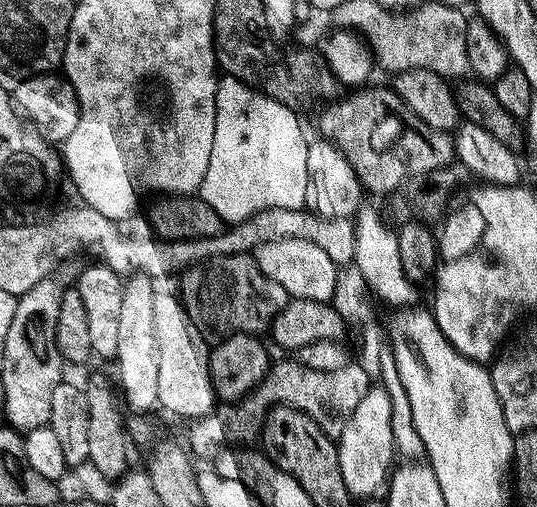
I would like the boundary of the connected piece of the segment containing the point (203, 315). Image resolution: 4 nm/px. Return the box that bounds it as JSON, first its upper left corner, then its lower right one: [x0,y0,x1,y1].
[179,255,291,338]

